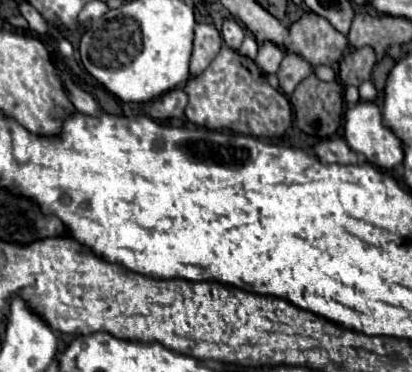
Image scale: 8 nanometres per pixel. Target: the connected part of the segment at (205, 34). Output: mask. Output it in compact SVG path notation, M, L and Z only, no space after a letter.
M198 23L194 33L196 37L194 37L194 51L190 59L190 79L198 77L222 47L222 37L214 25Z

